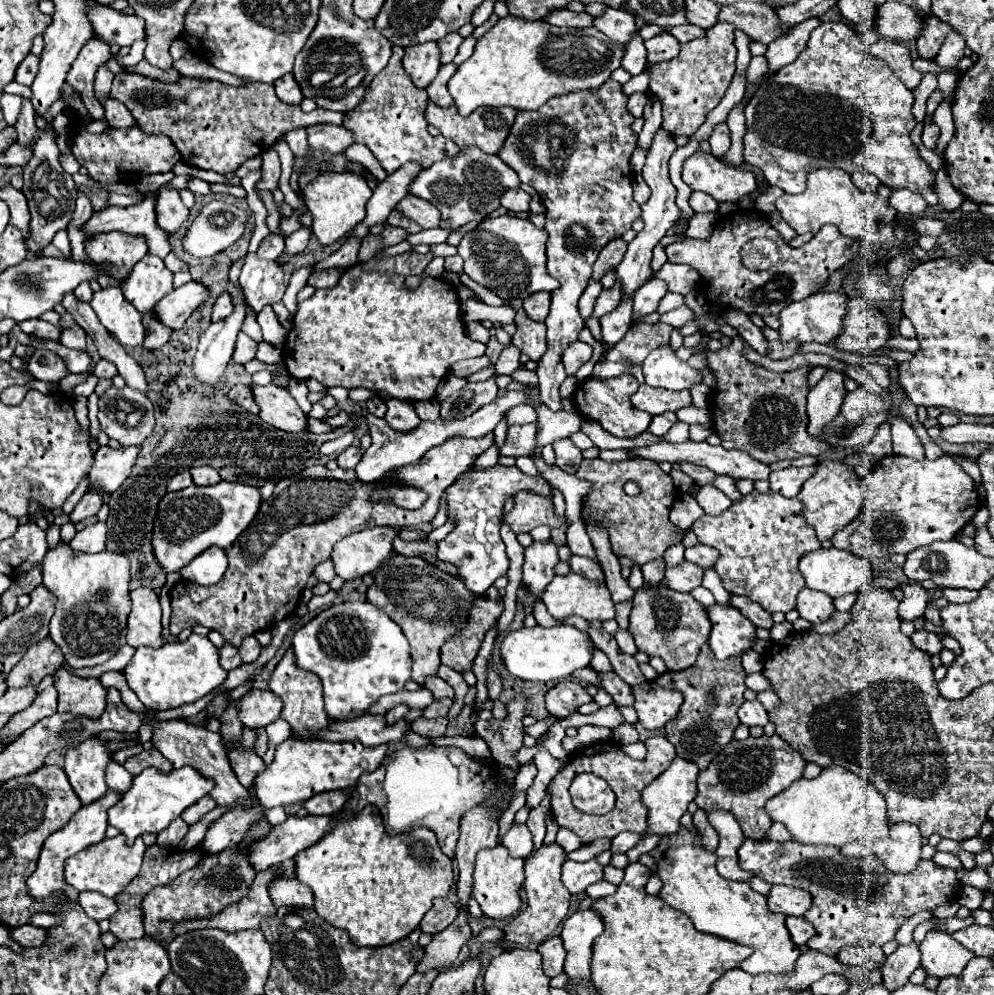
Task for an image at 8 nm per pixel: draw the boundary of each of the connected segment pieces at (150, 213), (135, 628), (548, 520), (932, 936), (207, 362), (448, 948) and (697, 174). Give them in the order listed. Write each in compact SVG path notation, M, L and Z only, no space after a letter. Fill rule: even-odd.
M148 195L142 203L132 207L108 207L104 213L94 213L84 225L86 235L108 231L124 231L128 235L144 237L148 251L162 259L170 253L166 231L156 223L156 195Z
M140 587L130 591L130 597L132 597L132 613L128 617L126 643L134 649L142 645L162 647L164 645L160 637L162 609L158 603L158 595L150 587Z
M520 491L514 497L516 505L510 513L504 515L504 523L510 525L510 529L518 533L530 533L538 525L558 527L564 525L564 519L558 519L554 515L552 497L540 497L530 491Z
M940 931L928 933L926 939L920 943L920 951L922 967L928 971L928 975L934 975L938 979L958 975L968 965L968 961L976 957L948 933Z
M228 283L228 293L234 303L234 313L218 323L210 323L198 343L198 351L194 357L194 373L202 383L220 381L228 361L232 359L236 335L240 333L246 317L246 297L242 287L236 283Z
M464 913L458 915L458 919L446 927L444 931L432 935L432 941L424 947L424 957L416 965L416 971L428 971L428 969L448 969L456 961L462 945L472 937L472 931L468 927L468 919Z
M696 151L684 161L682 179L692 191L708 193L718 203L738 203L758 187L752 171L728 167L704 151Z

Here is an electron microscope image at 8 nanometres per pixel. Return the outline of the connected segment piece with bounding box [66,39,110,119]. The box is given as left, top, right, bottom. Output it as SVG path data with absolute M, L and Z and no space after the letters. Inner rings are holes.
M88 41L80 55L76 57L76 61L72 63L70 71L66 77L66 83L74 89L84 91L84 103L86 109L90 111L90 115L94 119L104 119L104 109L100 105L100 101L94 95L94 75L100 63L110 59L110 47L102 41Z

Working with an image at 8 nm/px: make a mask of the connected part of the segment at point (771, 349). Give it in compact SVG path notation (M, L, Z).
M768 325L762 327L762 335L768 341L768 357L770 359L788 359L798 353L802 341L792 339L792 341L782 341L780 333Z

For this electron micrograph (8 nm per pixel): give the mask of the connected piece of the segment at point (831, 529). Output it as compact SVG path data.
M824 459L818 463L816 473L804 483L798 499L804 503L804 517L808 525L814 527L820 541L830 539L838 529L846 527L856 513L862 509L862 493L860 493L860 479L854 469L850 469L842 459Z

